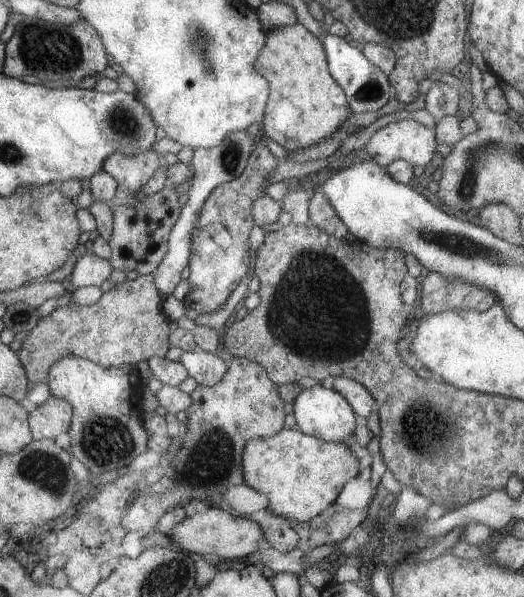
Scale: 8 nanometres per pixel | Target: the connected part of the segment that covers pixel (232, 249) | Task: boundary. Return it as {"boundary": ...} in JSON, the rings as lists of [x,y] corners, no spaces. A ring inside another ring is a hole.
{"boundary":[[[259,138],[254,149],[250,151],[244,170],[232,180],[217,184],[197,210],[199,215],[190,233],[191,243],[187,262],[189,289],[185,294],[184,301],[198,315],[218,308],[228,298],[228,294],[238,286],[240,278],[243,278],[244,274],[251,274],[252,257],[248,255],[246,240],[248,240],[250,228],[255,224],[252,224],[253,214],[250,214],[250,206],[253,206],[257,198],[263,195],[263,189],[270,184],[270,176],[272,176],[270,172],[278,164],[279,161],[268,151],[265,141]]]}

